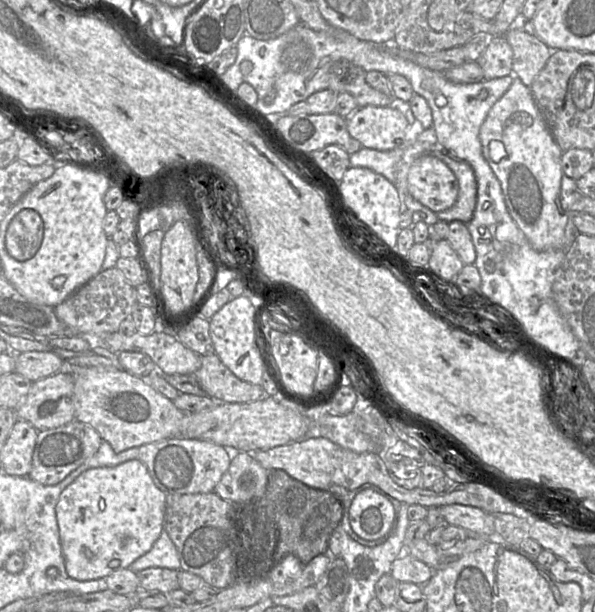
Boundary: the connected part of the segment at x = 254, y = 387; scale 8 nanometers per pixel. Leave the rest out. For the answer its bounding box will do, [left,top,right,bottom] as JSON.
[193,353,265,403]

